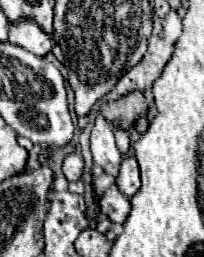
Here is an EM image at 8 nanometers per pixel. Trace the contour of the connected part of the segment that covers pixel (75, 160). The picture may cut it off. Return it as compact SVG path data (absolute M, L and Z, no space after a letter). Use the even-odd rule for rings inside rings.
M69 154L63 162L63 174L69 182L77 182L83 174L83 158L79 154Z

